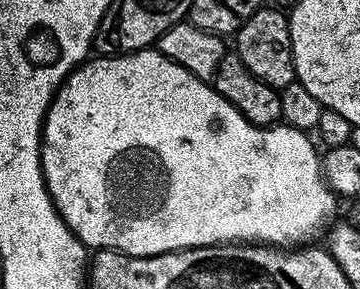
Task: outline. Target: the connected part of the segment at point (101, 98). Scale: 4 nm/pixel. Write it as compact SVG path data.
M146 49L144 51L131 51L120 55L106 55L104 57L90 57L81 64L80 67L73 68L73 71L66 77L64 83L57 88L53 94L53 100L49 102L49 108L45 114L45 123L41 127L41 168L43 169L43 177L45 184L49 190L49 196L53 202L53 207L61 214L63 221L71 229L71 233L75 233L75 237L84 243L89 249L108 249L110 251L121 251L124 255L162 255L168 251L182 251L188 247L213 247L217 243L263 243L266 245L305 245L313 239L317 234L324 232L326 228L334 222L333 214L337 211L338 196L334 195L325 181L325 172L323 170L323 159L313 148L314 140L310 138L306 132L287 127L284 125L274 125L271 127L260 127L251 121L247 121L247 117L243 117L243 113L239 113L239 109L235 109L235 105L231 105L226 99L218 93L213 86L206 80L195 77L195 73L191 73L187 69L183 69L183 65L179 65L175 61L171 61L167 57L163 57L163 53L156 49Z

